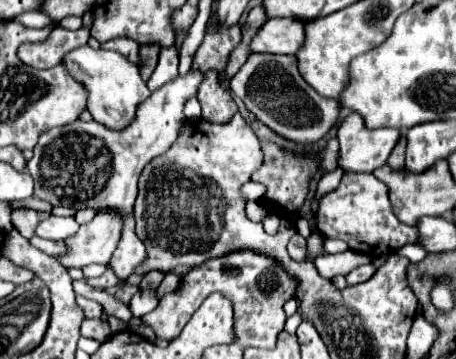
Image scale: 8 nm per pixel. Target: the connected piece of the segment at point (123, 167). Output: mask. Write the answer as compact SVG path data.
M190 70L186 76L164 84L160 90L140 104L134 122L128 130L116 132L94 120L76 120L62 128L52 128L40 134L34 146L34 156L28 162L28 170L34 176L34 196L48 200L52 206L74 206L74 208L114 208L124 212L122 238L118 250L112 254L112 268L118 278L126 280L146 260L146 248L134 232L134 200L138 176L152 158L164 154L172 142L180 136L184 116L184 104L196 96L196 90L204 78L204 72Z

